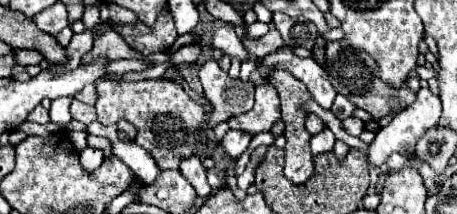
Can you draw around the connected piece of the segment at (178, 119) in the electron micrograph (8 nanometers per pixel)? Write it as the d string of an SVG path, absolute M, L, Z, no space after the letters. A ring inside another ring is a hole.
M103 78L97 86L97 120L103 122L103 108L119 108L119 96L139 96L139 98L121 98L121 114L127 122L137 128L137 144L145 148L161 170L179 170L179 164L185 158L191 158L199 152L197 134L207 122L207 112L201 104L195 104L181 86L169 80L141 80L141 82L117 82Z

